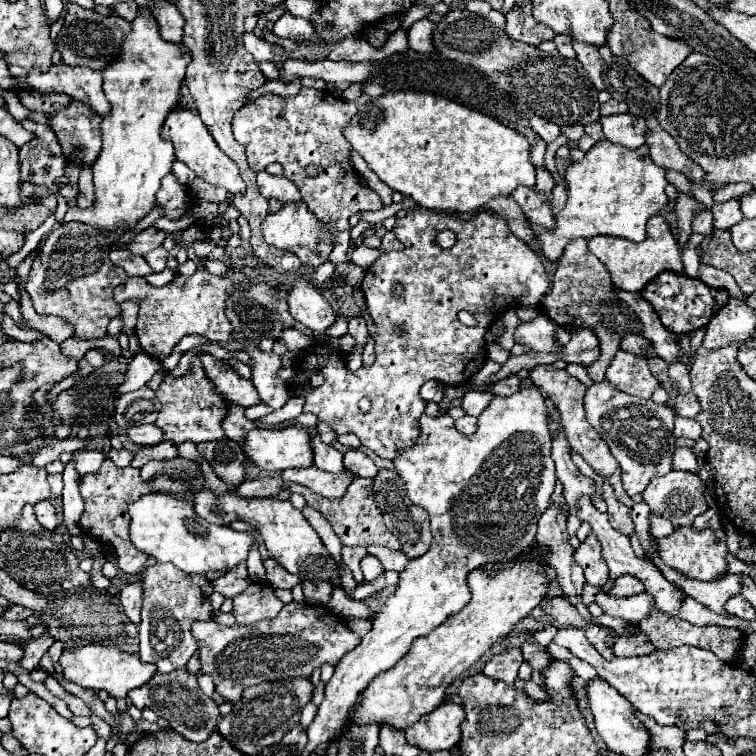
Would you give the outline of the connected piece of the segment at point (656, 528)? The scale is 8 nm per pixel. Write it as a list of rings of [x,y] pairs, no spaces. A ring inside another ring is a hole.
[[[650,516],[650,522],[652,522],[652,534],[656,538],[664,538],[664,536],[670,536],[674,532],[674,528],[668,524],[668,520],[660,520],[658,516]]]

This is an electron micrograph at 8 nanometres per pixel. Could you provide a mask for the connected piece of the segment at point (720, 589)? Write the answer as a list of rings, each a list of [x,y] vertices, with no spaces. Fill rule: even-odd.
[[[656,556],[656,566],[666,576],[666,580],[670,580],[676,586],[680,586],[684,592],[688,592],[688,596],[696,598],[698,602],[702,602],[712,612],[716,612],[720,616],[732,616],[732,614],[728,614],[724,610],[724,605],[728,599],[740,594],[740,578],[736,574],[728,572],[720,580],[700,582],[700,580],[692,580],[692,578],[676,574],[658,556]]]

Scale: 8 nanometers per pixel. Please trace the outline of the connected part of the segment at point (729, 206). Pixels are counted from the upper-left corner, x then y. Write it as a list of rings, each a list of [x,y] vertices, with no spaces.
[[[732,198],[722,204],[712,206],[714,214],[714,228],[732,228],[742,220],[742,210],[740,210],[740,198]]]

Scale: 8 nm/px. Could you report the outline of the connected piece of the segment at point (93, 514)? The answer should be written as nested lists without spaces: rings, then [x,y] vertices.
[[[108,458],[104,460],[100,472],[86,474],[80,478],[80,494],[84,498],[84,514],[80,516],[80,528],[84,534],[94,538],[96,542],[100,542],[100,544],[104,542],[106,546],[112,548],[118,554],[120,570],[124,570],[126,574],[140,574],[148,564],[146,552],[136,550],[136,546],[132,544],[132,540],[128,536],[128,524],[130,524],[128,504],[138,500],[140,494],[148,494],[148,492],[164,492],[164,494],[172,494],[172,496],[180,496],[180,498],[190,500],[194,494],[194,488],[184,480],[174,480],[164,474],[158,474],[156,478],[150,478],[144,482],[140,478],[138,468],[132,468],[132,466],[118,468]]]

